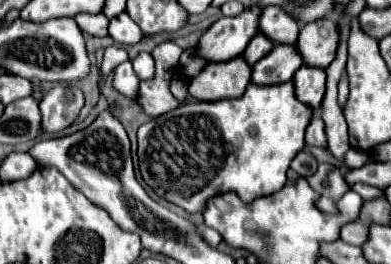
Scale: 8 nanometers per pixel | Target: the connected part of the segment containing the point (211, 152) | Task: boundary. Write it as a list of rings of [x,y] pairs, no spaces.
[[[287,81],[287,83],[281,83],[281,85],[255,85],[255,83],[249,83],[247,91],[243,97],[239,99],[223,99],[223,101],[195,101],[191,99],[189,103],[181,103],[181,107],[177,107],[175,111],[169,111],[167,115],[161,115],[157,119],[151,119],[149,123],[141,125],[139,127],[139,133],[137,133],[137,139],[139,139],[139,149],[137,149],[137,155],[139,155],[139,171],[141,171],[141,177],[143,181],[155,189],[155,193],[163,195],[167,201],[183,207],[187,213],[197,213],[197,211],[203,211],[207,199],[211,199],[213,195],[219,195],[223,191],[237,191],[237,195],[243,199],[243,201],[253,201],[257,197],[265,197],[265,195],[273,195],[277,193],[283,185],[285,185],[285,173],[291,165],[291,161],[295,159],[295,155],[305,147],[305,129],[309,125],[313,117],[313,107],[301,103],[297,97],[295,97],[295,85],[293,81]]]

